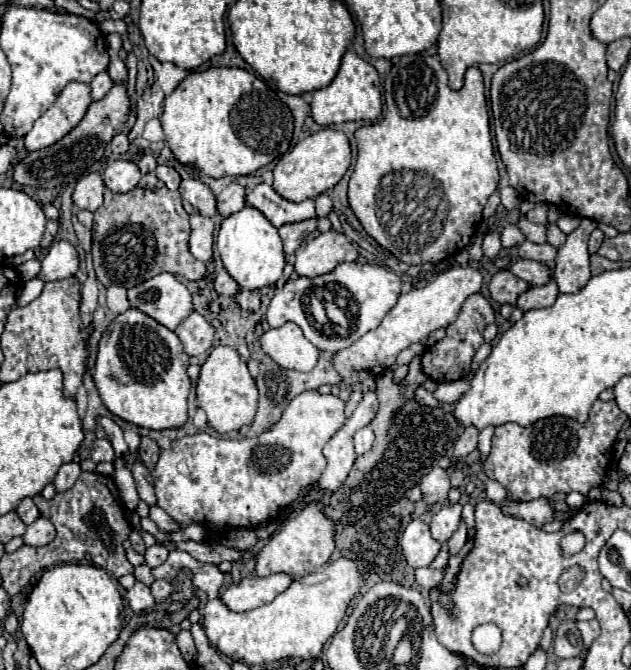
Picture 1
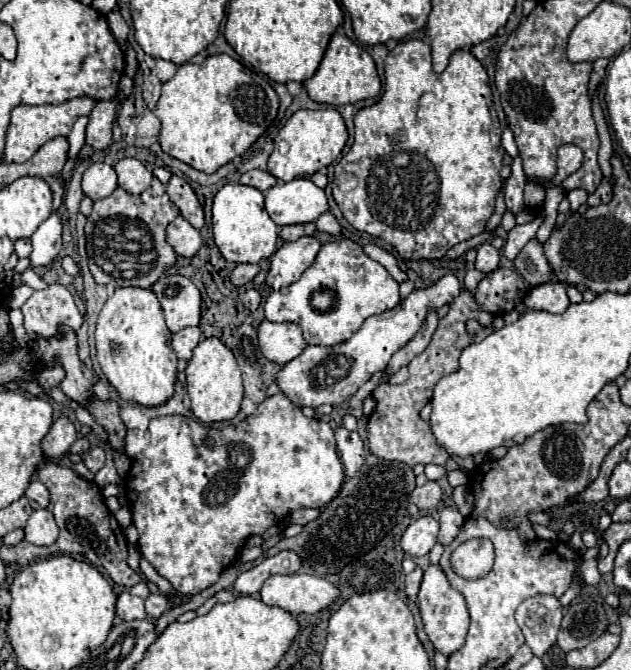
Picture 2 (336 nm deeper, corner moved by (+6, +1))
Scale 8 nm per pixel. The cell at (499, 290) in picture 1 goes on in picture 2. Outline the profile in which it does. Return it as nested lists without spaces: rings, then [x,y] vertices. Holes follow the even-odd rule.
[[[498,269],[488,273],[476,287],[476,303],[494,315],[512,311],[526,295],[526,283],[514,269]]]

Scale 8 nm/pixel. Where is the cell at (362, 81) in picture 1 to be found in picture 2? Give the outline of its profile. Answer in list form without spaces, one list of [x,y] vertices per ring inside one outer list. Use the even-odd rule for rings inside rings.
[[[336,33],[326,49],[326,55],[316,75],[308,79],[304,87],[312,101],[338,107],[338,105],[356,103],[362,99],[374,99],[380,93],[380,77],[378,77],[374,59],[364,49],[360,49],[356,43],[352,43],[348,37]]]

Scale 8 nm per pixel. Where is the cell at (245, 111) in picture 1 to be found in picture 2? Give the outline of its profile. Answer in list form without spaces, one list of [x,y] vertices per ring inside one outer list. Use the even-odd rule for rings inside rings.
[[[212,55],[206,57],[200,65],[180,65],[176,75],[162,85],[162,97],[154,113],[162,121],[162,131],[158,135],[162,151],[202,173],[214,173],[222,165],[230,163],[234,157],[244,155],[250,145],[274,123],[278,113],[278,95],[272,89],[268,77],[246,69],[230,55]]]

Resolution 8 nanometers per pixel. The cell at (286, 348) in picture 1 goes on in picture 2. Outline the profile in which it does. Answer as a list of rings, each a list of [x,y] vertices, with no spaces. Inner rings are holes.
[[[262,321],[258,327],[258,345],[266,359],[286,365],[296,359],[304,349],[306,341],[302,337],[302,329],[296,323],[272,323]]]

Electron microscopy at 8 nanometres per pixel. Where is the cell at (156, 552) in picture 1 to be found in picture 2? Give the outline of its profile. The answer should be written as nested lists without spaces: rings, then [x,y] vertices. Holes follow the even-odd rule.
[[[282,393],[262,401],[256,413],[238,425],[216,429],[182,415],[152,419],[148,431],[128,431],[126,455],[134,461],[128,485],[134,493],[132,519],[140,533],[140,553],[186,597],[214,585],[220,573],[236,561],[242,543],[250,535],[260,535],[296,509],[328,505],[344,481],[332,427],[326,421],[306,417]]]

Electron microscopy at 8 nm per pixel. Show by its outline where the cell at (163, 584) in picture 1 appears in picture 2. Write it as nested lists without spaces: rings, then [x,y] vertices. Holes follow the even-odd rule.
[[[156,593],[156,595],[148,595],[146,599],[146,613],[152,617],[152,619],[158,619],[168,607],[168,599],[162,595],[162,593]]]

